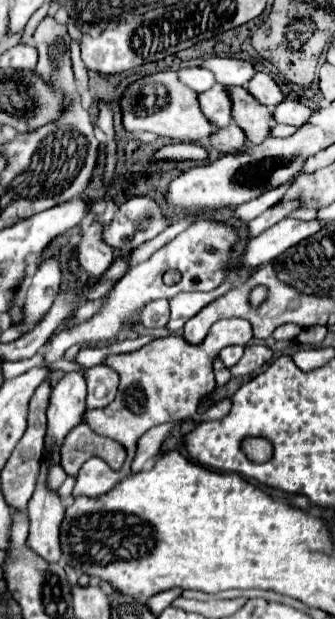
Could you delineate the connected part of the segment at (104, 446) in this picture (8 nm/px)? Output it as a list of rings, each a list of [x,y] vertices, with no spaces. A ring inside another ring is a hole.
[[[86,422],[78,424],[68,436],[62,446],[62,468],[68,476],[76,476],[80,466],[92,458],[99,456],[114,470],[120,470],[126,460],[126,450],[104,436],[98,436]]]

